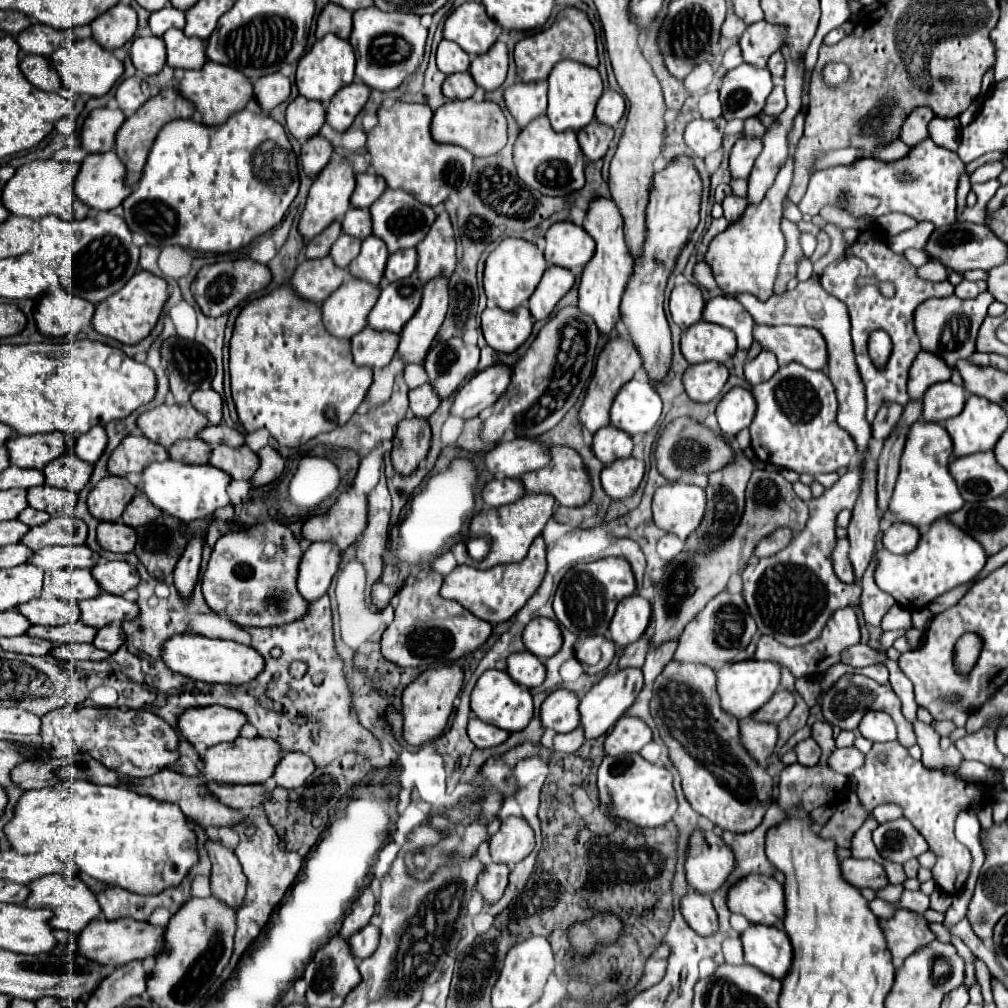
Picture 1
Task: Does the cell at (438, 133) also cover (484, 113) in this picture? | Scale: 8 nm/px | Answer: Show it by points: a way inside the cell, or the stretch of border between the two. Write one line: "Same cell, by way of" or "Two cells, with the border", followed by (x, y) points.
Same cell, by way of (465, 120), (485, 118)

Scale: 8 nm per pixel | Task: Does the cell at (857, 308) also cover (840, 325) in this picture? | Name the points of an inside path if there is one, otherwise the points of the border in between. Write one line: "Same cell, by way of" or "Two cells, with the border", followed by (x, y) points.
Two cells, with the border (819, 279), (822, 288), (826, 292), (835, 296), (847, 306), (851, 322), (851, 341), (853, 342), (853, 351), (859, 377)

